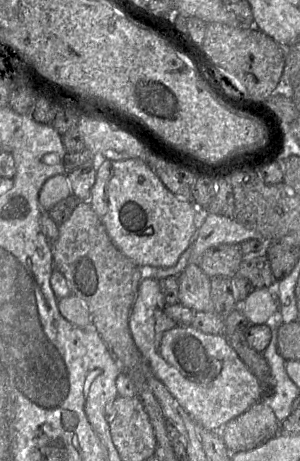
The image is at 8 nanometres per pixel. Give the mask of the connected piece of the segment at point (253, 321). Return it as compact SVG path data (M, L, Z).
M254 288L244 301L237 303L235 309L242 312L250 325L268 324L279 316L274 289Z

